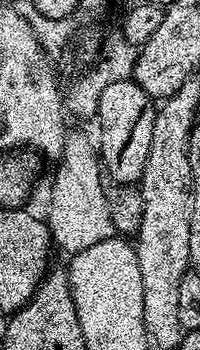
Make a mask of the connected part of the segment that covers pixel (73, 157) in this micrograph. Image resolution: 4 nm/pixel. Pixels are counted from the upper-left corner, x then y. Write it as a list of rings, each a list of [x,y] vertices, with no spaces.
[[[70,129],[57,164],[59,166],[51,186],[47,225],[54,245],[72,256],[112,237],[115,231],[99,181],[101,156],[94,139],[81,130]]]

